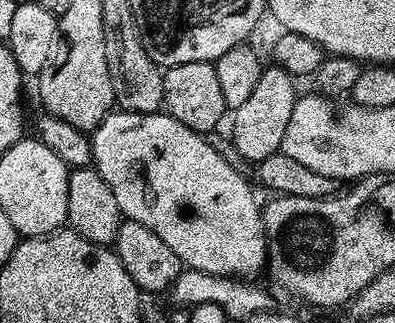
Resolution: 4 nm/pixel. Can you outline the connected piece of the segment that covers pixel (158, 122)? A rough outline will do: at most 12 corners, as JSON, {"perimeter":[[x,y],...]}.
{"perimeter":[[117,109],[92,166],[188,270],[246,281],[267,232],[241,171],[167,113]]}

